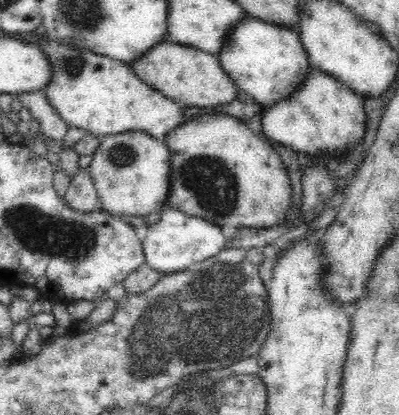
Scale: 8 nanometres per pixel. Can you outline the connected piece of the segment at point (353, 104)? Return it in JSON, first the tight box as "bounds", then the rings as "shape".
{"bounds":[262,68,363,158],"shape":[[[311,68],[296,90],[286,97],[273,107],[262,108],[262,130],[267,138],[315,158],[339,154],[351,149],[363,138],[363,98],[333,75]]]}

